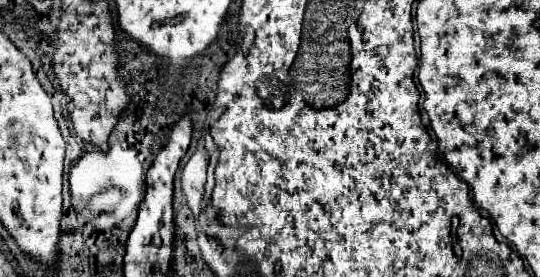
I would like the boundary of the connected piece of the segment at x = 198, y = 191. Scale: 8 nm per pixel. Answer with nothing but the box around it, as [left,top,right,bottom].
[181,144,209,218]

